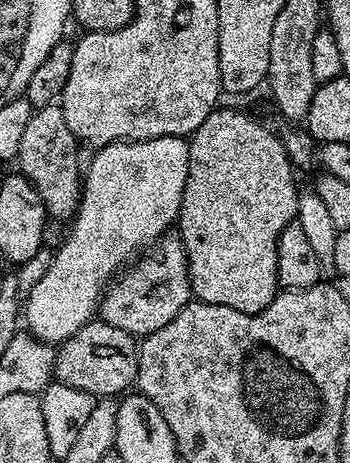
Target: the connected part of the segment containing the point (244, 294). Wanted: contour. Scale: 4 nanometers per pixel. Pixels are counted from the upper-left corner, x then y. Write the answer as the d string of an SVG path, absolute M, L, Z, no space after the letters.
M221 105L212 110L202 124L198 124L196 131L190 135L188 151L188 175L186 176L186 188L182 192L182 204L180 205L180 216L178 219L178 237L184 245L184 251L188 257L188 279L192 285L192 292L195 301L206 304L222 304L226 308L234 308L238 312L257 314L262 312L273 302L278 293L276 273L278 272L278 240L289 224L297 217L296 205L298 204L298 185L296 186L297 175L287 156L287 150L281 142L281 135L272 130L267 130L258 119L244 110L231 110L230 107Z

